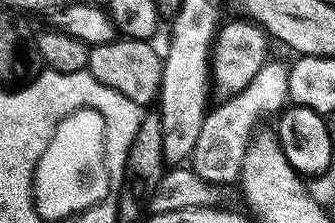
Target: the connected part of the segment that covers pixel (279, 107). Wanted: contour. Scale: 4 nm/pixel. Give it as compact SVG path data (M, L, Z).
M270 61L261 70L259 77L255 77L255 81L251 81L251 85L247 85L247 89L239 93L239 97L224 100L217 105L221 107L214 106L210 110L203 125L203 133L199 136L199 145L195 145L191 160L192 171L203 181L213 187L229 189L240 180L245 158L258 130L257 122L268 115L280 116L290 102L289 73L288 66Z

